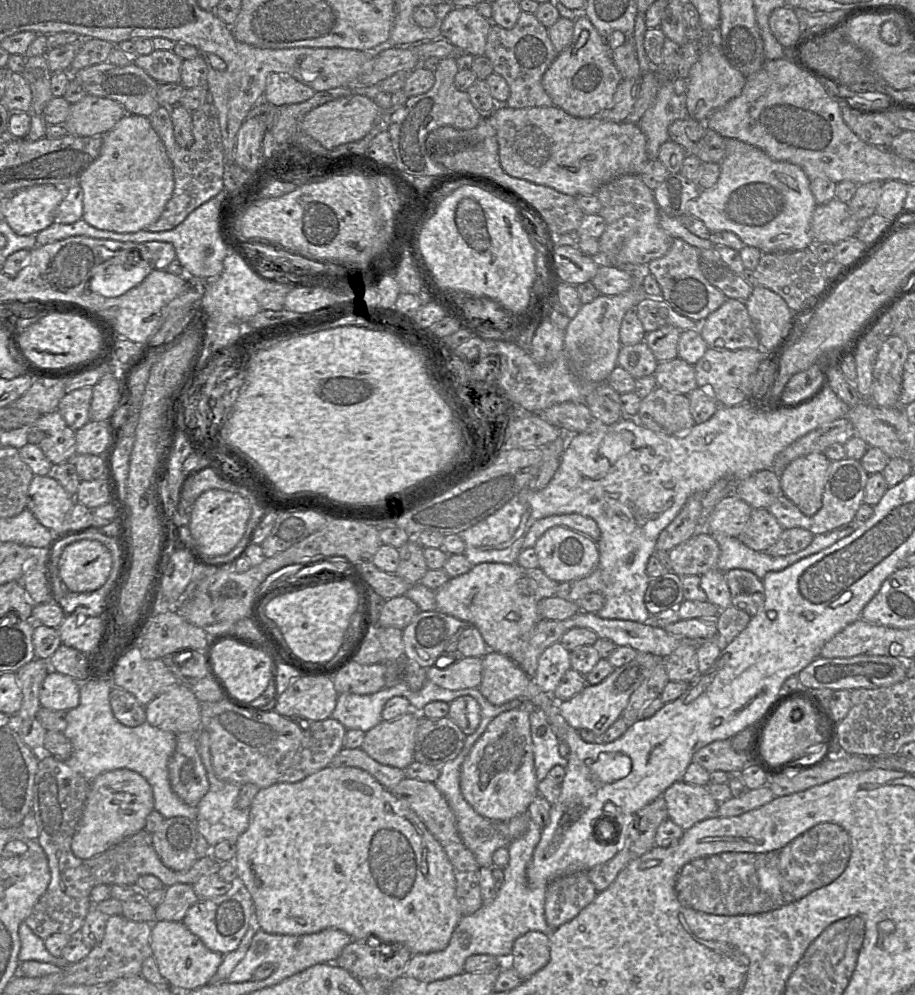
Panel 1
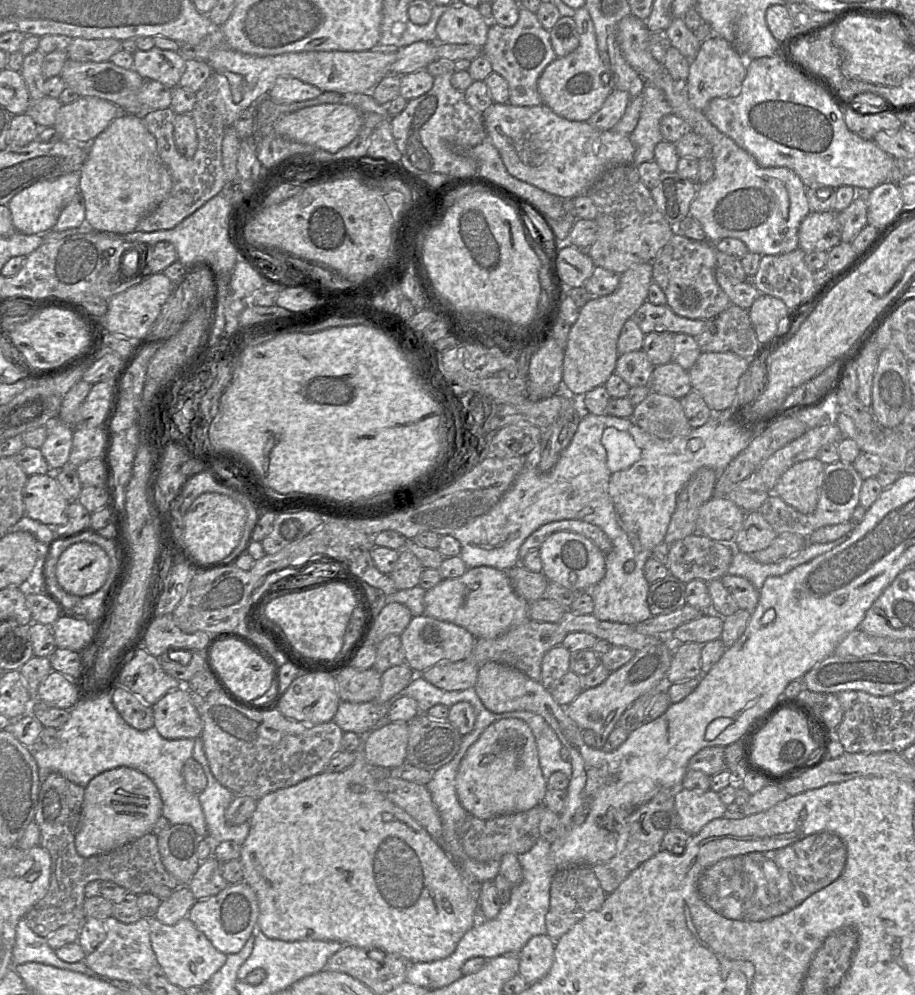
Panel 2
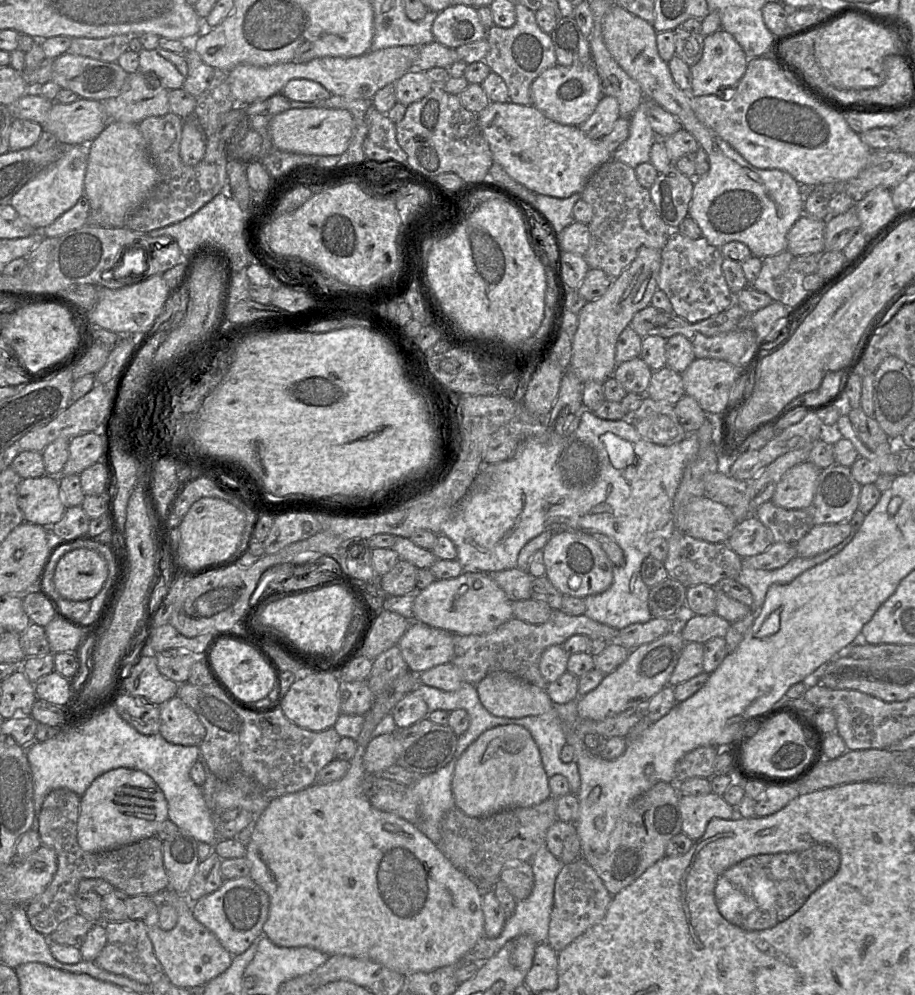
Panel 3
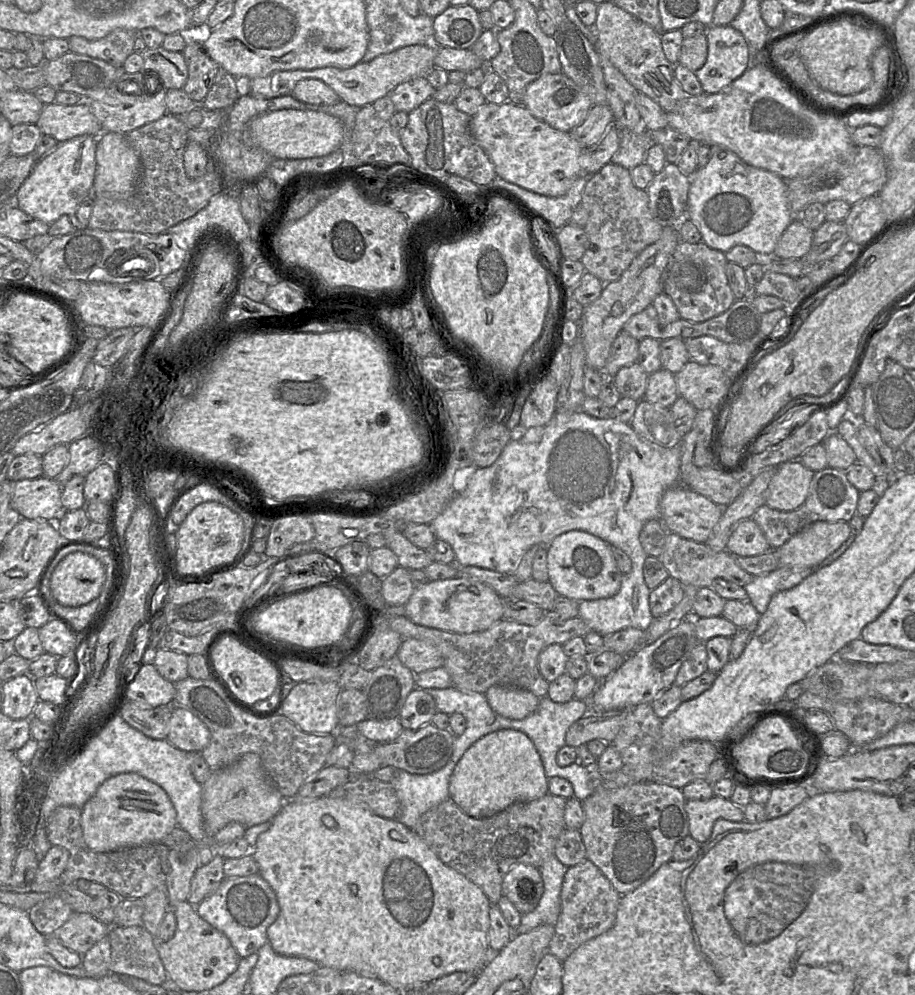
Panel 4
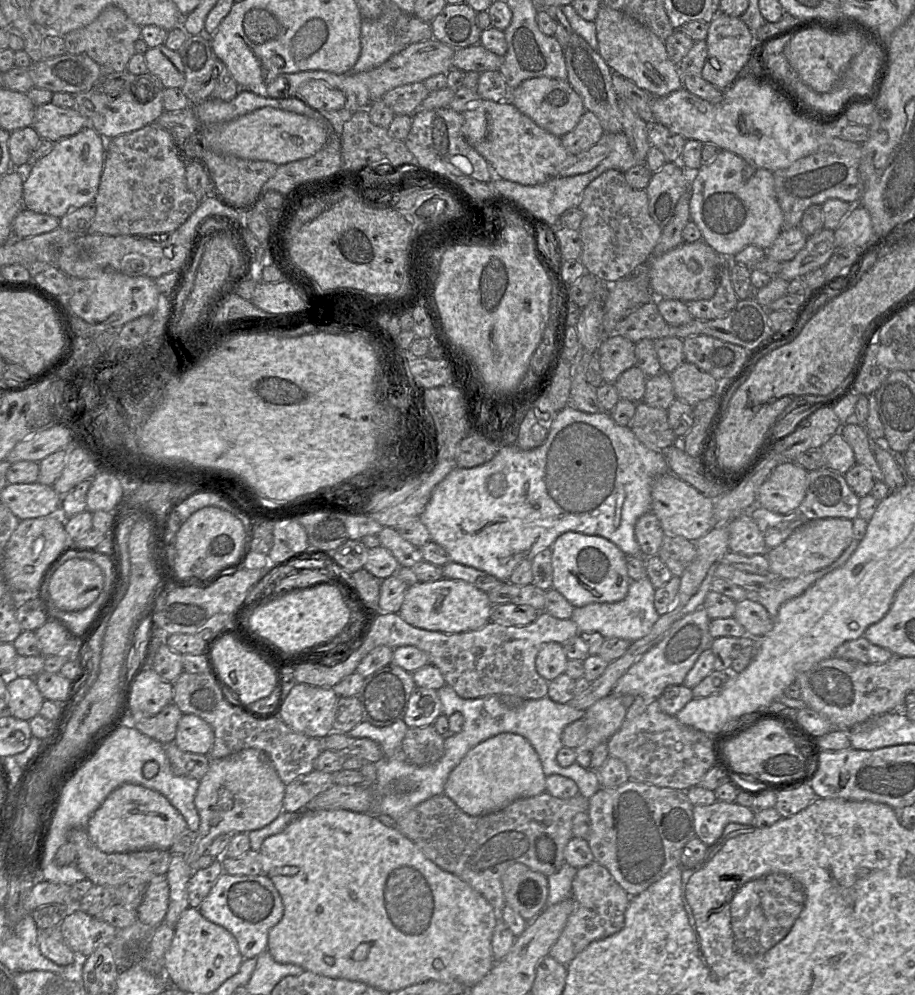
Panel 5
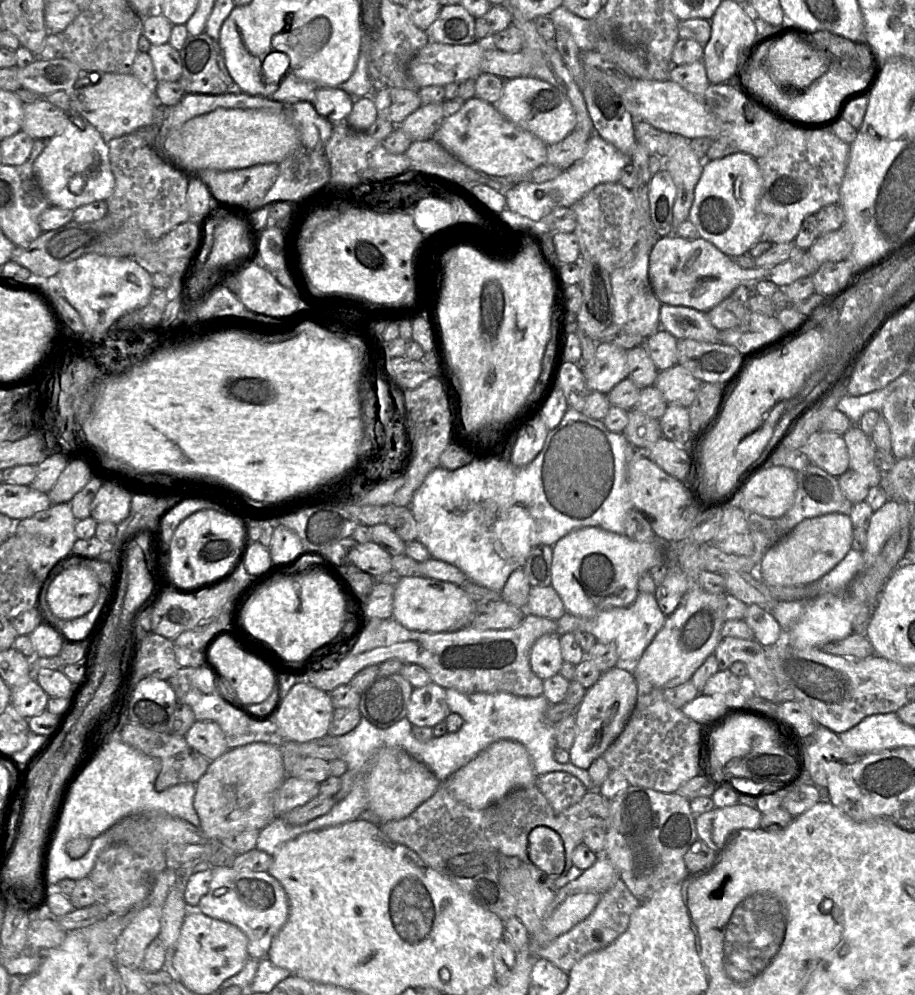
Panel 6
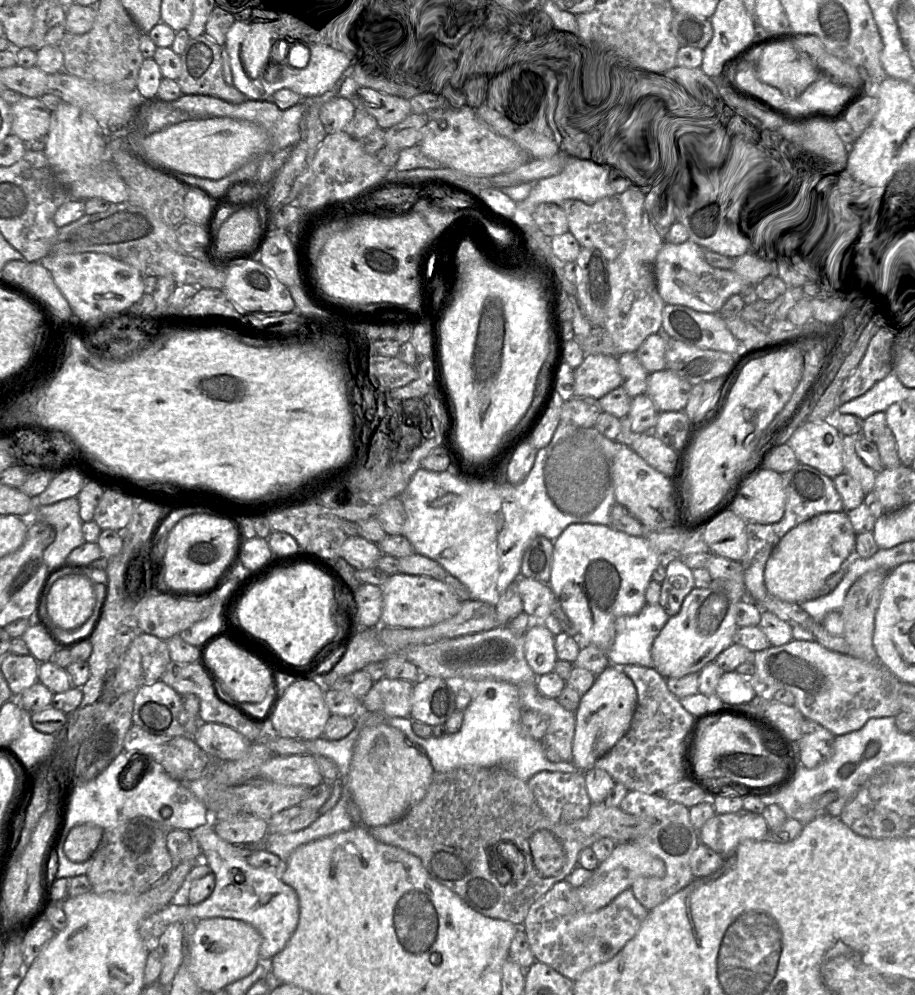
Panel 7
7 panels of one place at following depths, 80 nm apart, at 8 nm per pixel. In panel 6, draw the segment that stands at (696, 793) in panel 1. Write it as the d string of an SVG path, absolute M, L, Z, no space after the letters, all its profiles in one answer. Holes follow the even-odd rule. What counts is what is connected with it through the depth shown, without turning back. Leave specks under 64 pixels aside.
M739 803L722 808L714 807L695 817L698 839L713 851L719 852L732 833L741 829L760 828L761 817L762 813L756 808Z

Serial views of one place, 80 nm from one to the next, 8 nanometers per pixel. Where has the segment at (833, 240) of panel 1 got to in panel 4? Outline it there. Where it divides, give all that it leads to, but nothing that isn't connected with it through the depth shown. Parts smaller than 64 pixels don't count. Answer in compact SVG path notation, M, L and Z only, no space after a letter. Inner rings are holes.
M795 218L779 239L773 257L801 259L811 249L814 231Z

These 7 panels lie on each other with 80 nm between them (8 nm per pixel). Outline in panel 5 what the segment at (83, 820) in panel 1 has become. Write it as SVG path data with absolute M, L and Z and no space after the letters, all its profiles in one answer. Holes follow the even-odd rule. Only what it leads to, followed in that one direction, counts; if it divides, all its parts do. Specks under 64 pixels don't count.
M123 784L111 792L92 814L85 829L91 842L104 853L169 850L179 837L188 832L184 818L163 795L135 784Z

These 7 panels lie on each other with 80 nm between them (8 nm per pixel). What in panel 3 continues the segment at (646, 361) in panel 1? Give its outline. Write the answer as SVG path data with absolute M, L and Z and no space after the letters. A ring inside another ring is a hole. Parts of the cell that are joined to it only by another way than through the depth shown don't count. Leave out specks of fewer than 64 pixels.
M635 357L617 365L613 377L623 386L627 393L645 395L653 371L640 357Z

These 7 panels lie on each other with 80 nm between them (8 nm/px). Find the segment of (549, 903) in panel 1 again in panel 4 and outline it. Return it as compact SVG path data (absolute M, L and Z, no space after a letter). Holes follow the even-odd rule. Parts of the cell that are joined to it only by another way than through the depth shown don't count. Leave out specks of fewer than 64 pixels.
M591 861L568 867L561 889L561 910L548 951L561 962L588 940L609 931L615 924L621 895Z

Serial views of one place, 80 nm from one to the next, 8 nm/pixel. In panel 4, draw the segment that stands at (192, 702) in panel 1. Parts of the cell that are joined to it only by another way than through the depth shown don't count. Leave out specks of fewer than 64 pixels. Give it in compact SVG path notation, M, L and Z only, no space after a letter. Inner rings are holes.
M176 704L172 706L166 740L179 750L201 753L210 740L208 728L189 710Z

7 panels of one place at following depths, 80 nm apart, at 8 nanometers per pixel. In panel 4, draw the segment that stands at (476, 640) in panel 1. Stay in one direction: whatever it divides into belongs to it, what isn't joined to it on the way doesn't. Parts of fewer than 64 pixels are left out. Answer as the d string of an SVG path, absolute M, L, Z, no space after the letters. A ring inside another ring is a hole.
M403 639L396 655L414 674L443 667L443 657L439 650L417 639Z

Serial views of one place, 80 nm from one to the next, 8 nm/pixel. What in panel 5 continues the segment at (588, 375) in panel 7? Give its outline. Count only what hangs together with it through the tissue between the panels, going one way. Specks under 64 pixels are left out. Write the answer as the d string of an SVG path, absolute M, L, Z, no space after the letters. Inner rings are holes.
M620 335L605 338L598 348L603 383L615 383L627 369L635 366L635 343Z

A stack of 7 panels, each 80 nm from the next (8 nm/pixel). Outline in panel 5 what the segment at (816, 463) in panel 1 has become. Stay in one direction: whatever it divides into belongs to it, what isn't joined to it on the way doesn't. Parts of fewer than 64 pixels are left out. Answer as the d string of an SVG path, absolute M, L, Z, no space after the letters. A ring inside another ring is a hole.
M794 461L777 465L761 485L756 505L777 514L797 509L805 498L808 471Z

